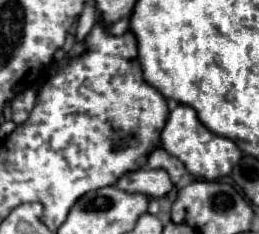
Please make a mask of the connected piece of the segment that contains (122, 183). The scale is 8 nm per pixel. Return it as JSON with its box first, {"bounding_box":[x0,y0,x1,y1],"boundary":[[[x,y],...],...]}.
{"bounding_box":[116,168,174,198],"boundary":[[[140,168],[140,170],[134,170],[134,172],[120,176],[116,186],[126,190],[126,192],[138,192],[138,194],[146,194],[152,198],[160,198],[160,196],[168,194],[174,184],[170,182],[166,170]]]}

